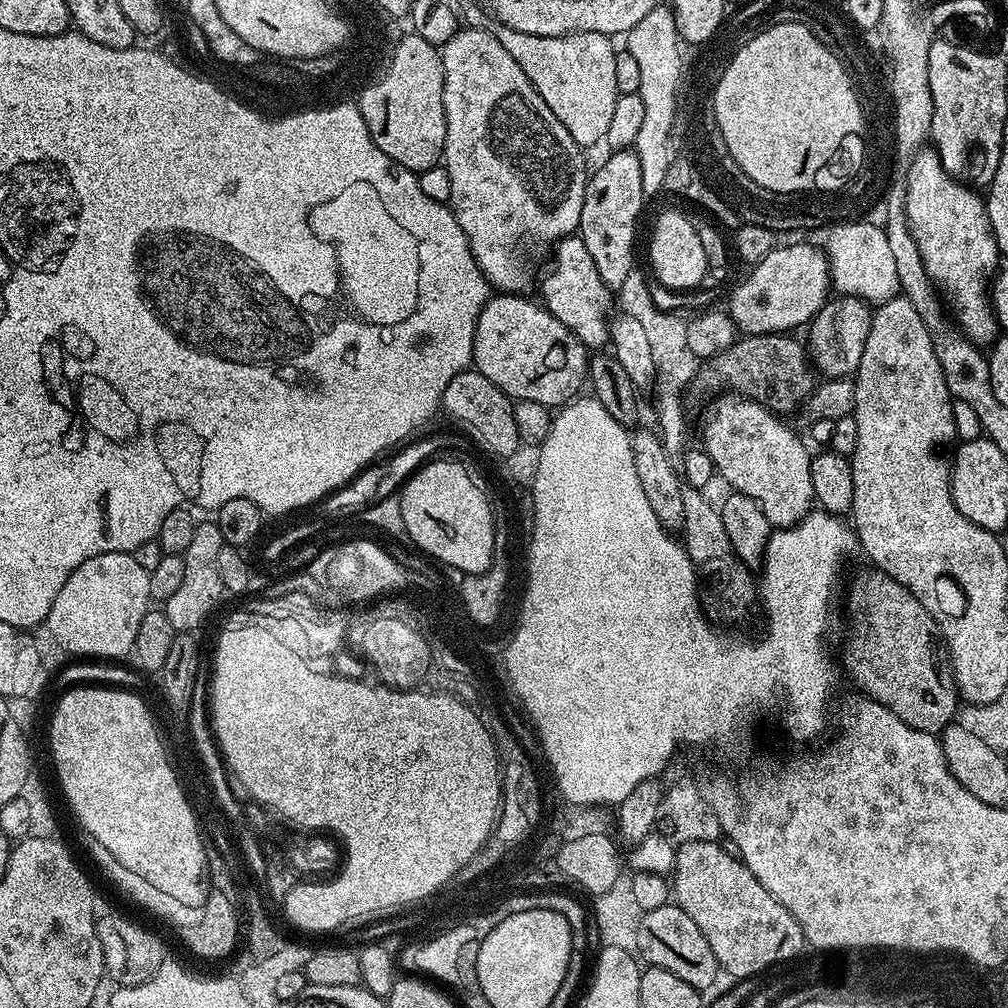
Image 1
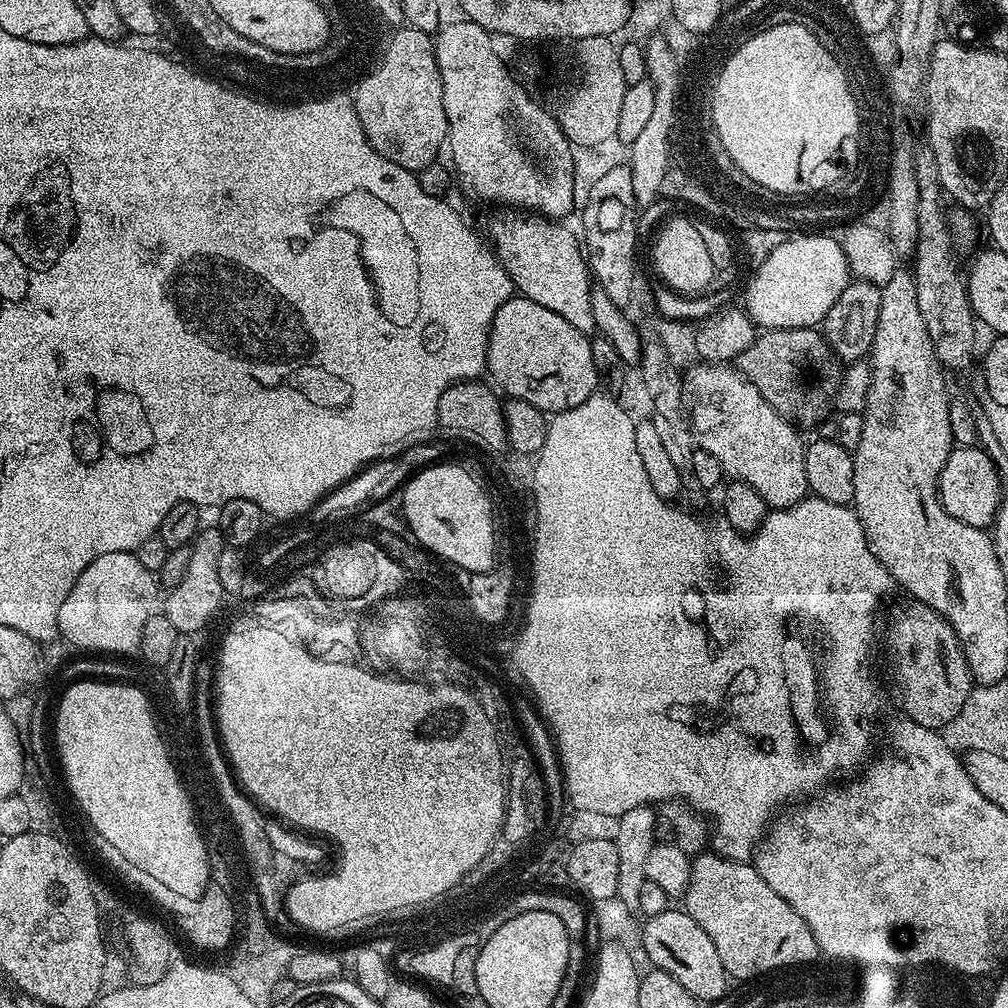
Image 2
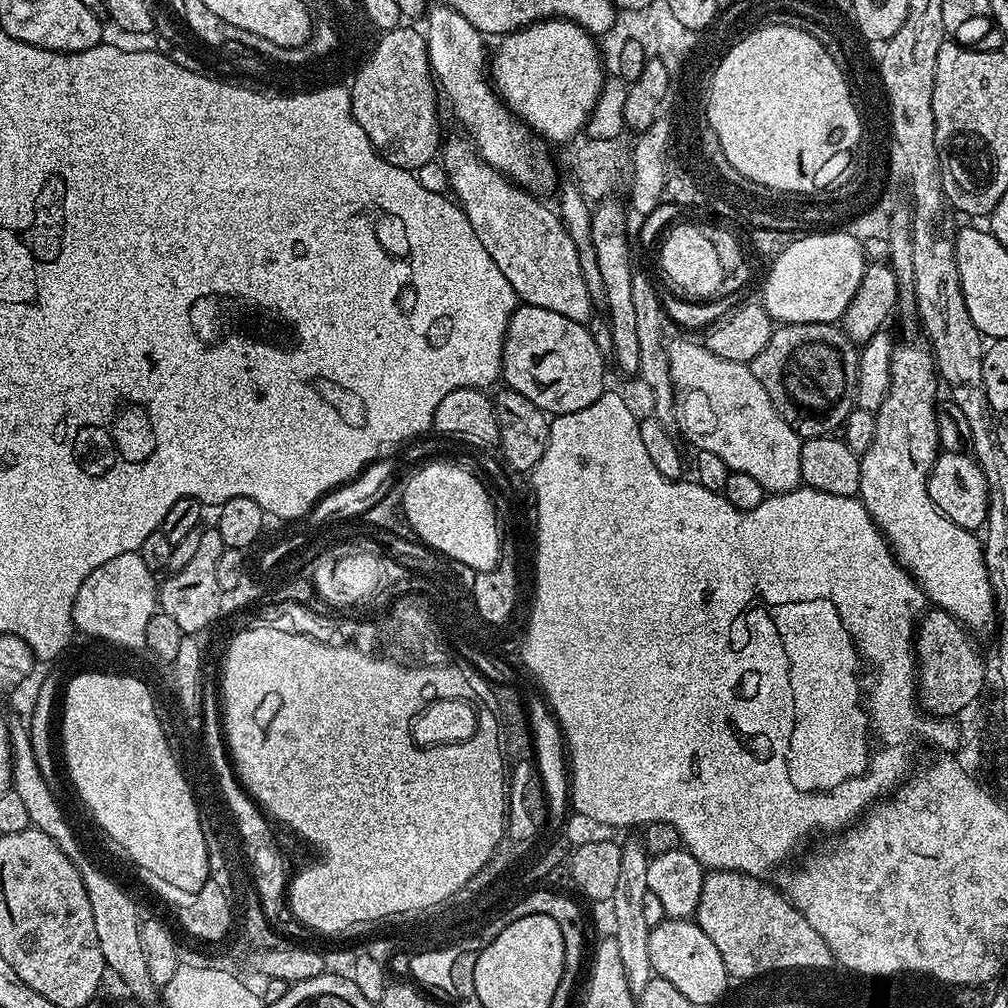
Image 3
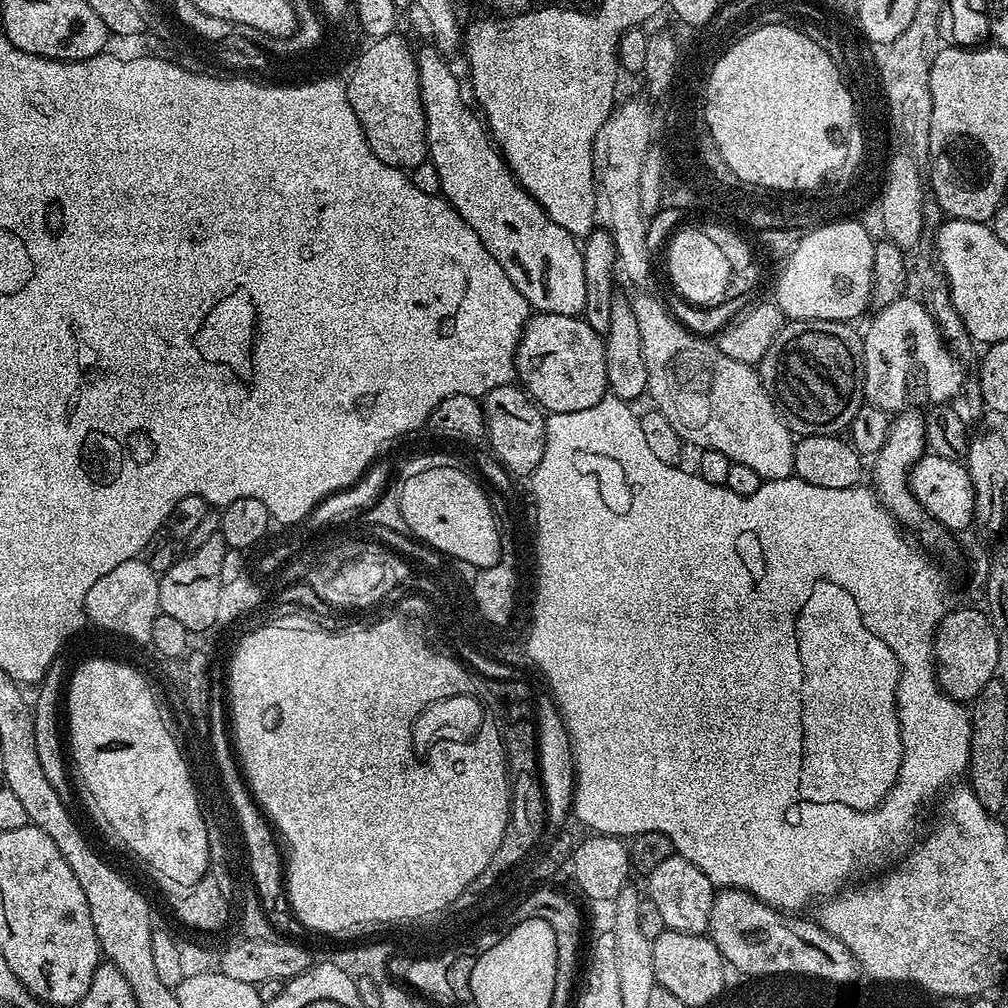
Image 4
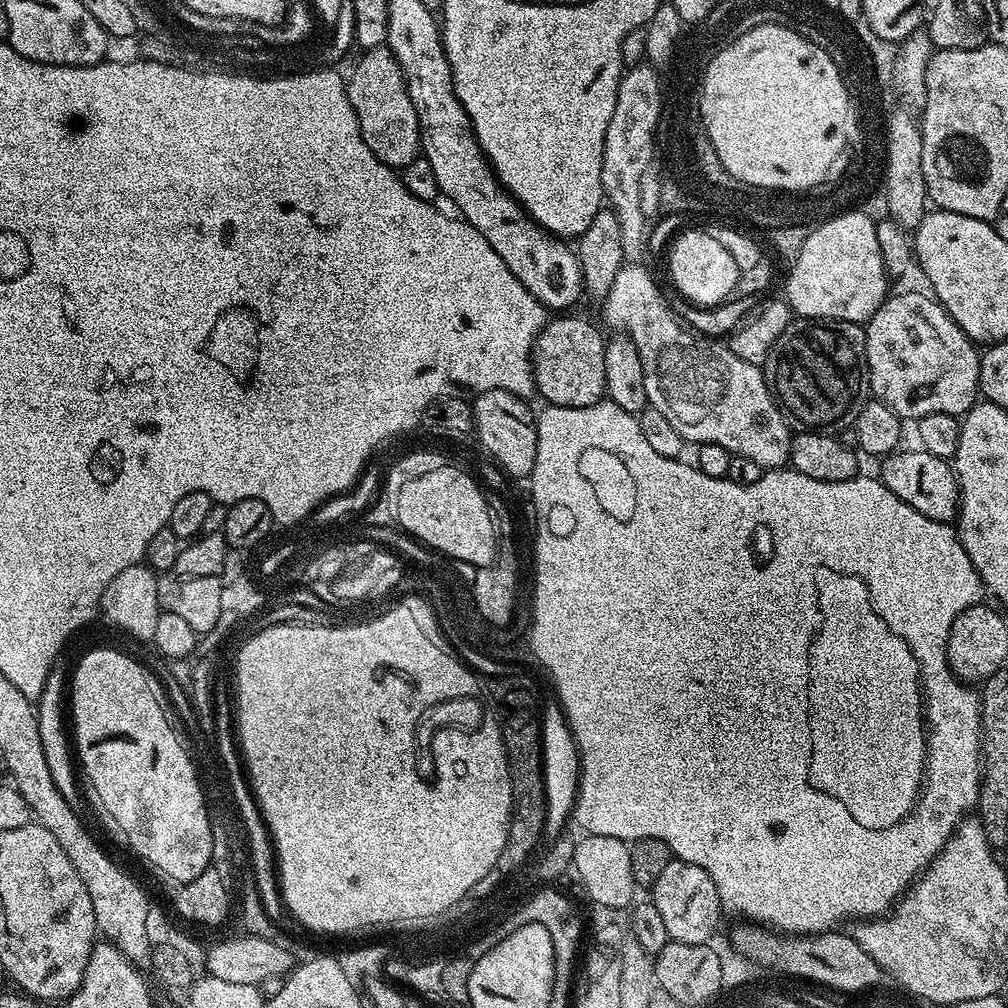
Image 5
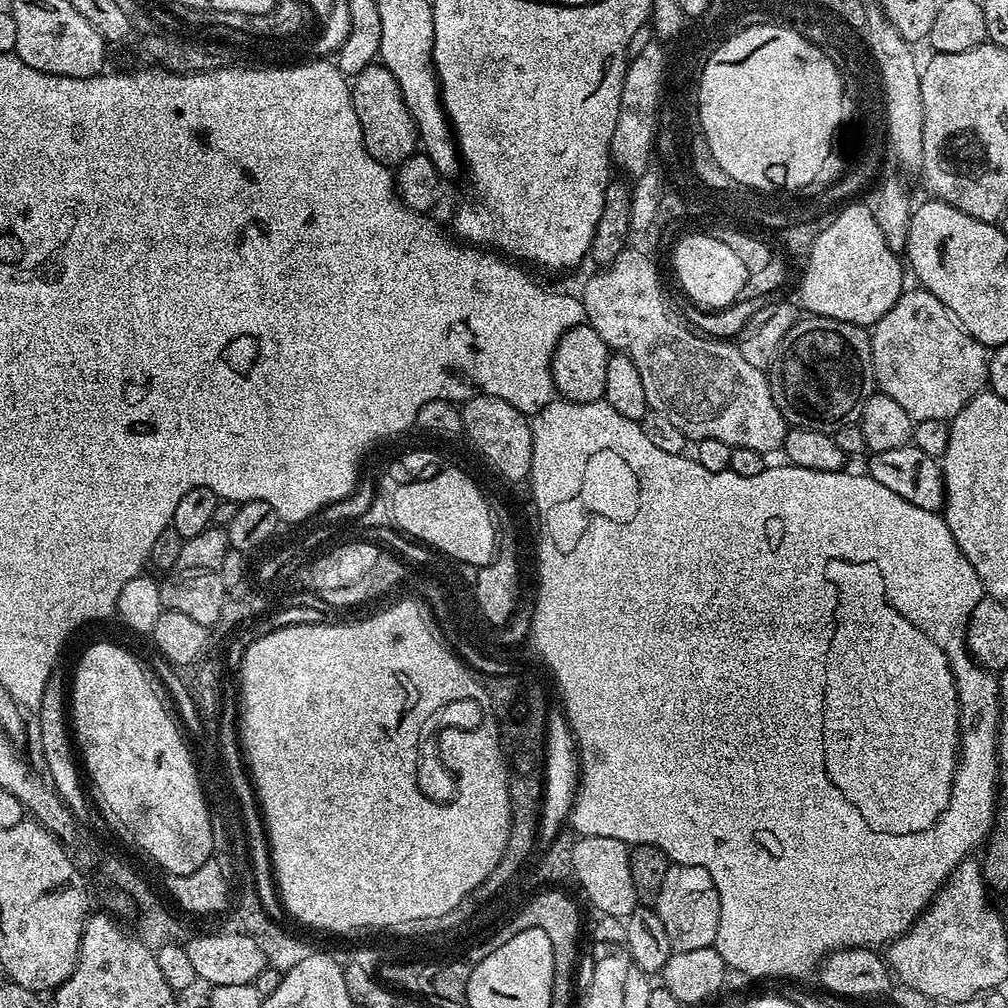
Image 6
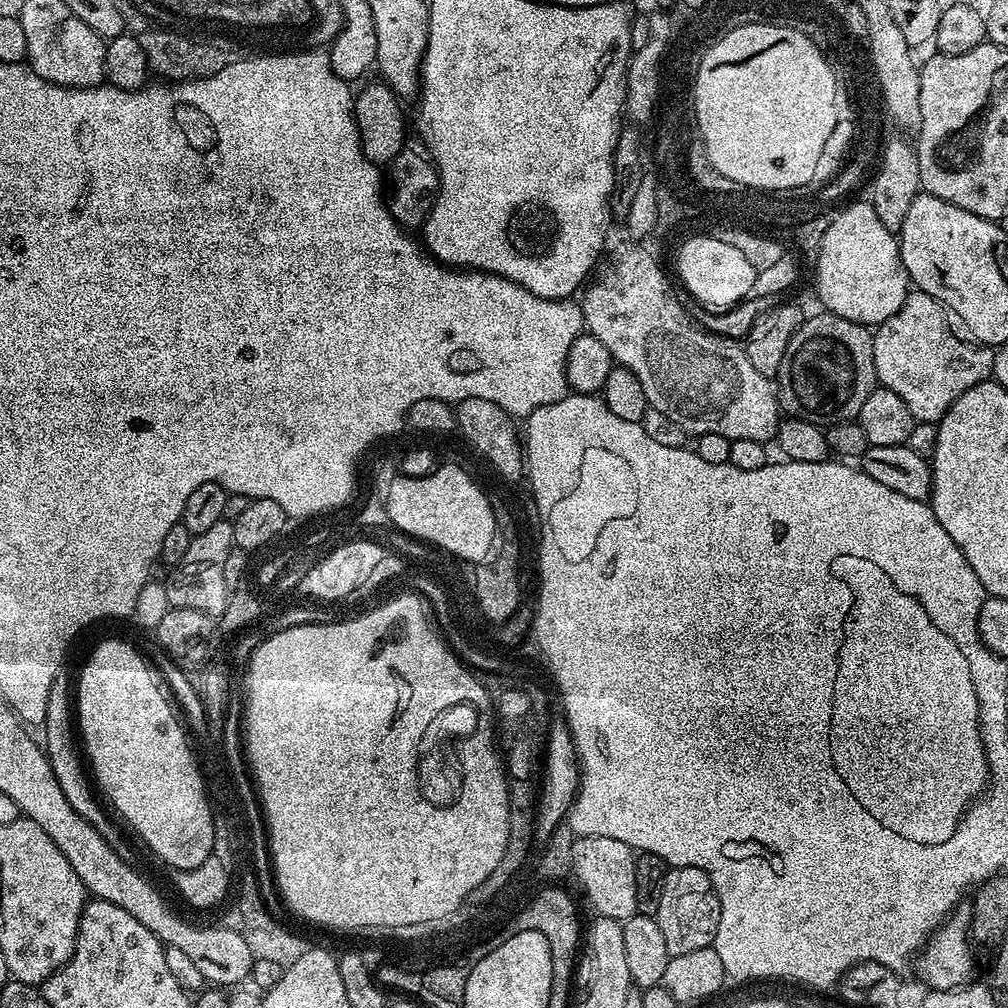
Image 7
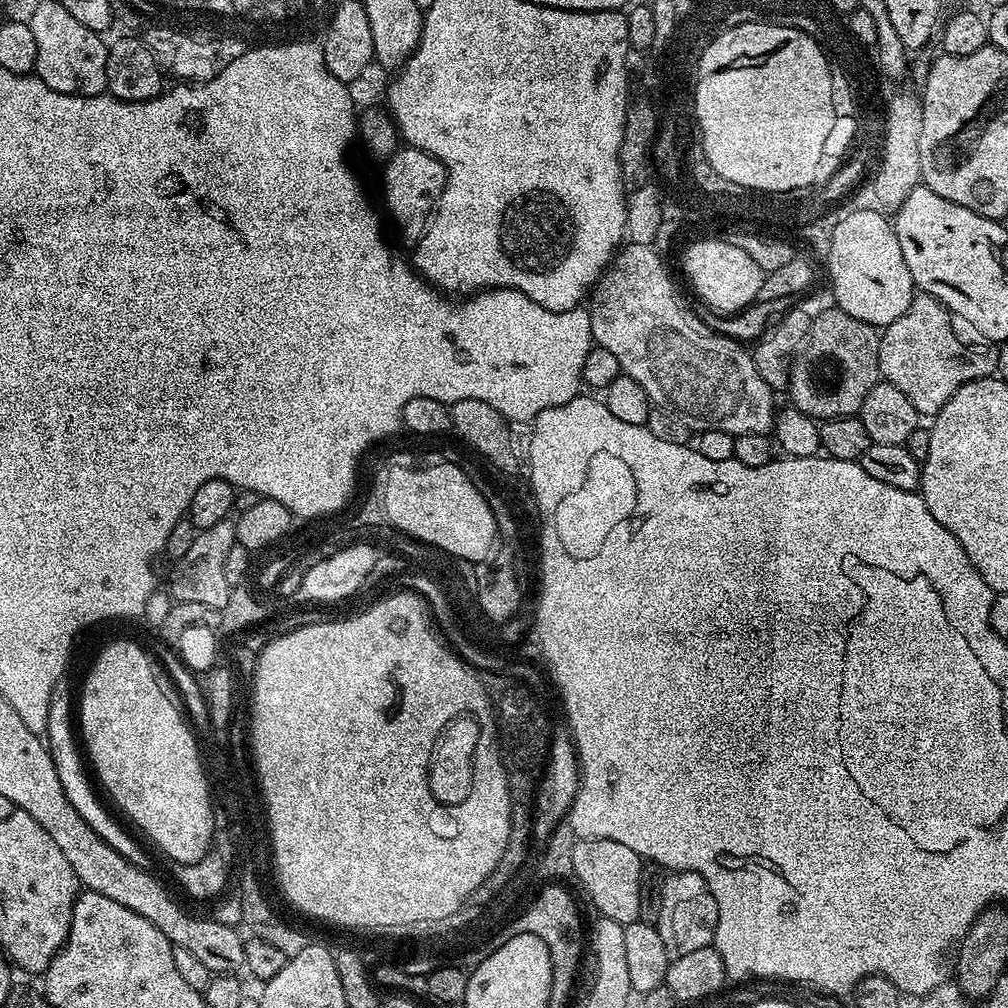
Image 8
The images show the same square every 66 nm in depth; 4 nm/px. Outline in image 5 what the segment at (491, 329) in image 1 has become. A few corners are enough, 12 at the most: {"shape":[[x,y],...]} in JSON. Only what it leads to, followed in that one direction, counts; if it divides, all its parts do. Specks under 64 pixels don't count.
{"shape":[[572,314],[532,345],[536,392],[558,408],[605,399],[605,337]]}

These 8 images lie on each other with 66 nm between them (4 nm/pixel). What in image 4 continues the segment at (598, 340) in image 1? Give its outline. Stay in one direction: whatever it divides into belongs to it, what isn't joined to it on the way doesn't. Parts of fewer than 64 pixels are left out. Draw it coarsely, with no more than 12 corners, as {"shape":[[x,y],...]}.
{"shape":[[439,49],[416,52],[439,195],[529,309],[580,316],[581,245],[517,182]]}

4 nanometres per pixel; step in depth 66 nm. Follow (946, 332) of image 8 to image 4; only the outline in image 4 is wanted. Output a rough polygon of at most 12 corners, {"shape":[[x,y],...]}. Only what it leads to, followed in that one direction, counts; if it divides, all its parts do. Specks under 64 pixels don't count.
{"shape":[[905,294],[863,329],[864,398],[905,407],[917,368],[932,404],[965,391],[923,299]]}

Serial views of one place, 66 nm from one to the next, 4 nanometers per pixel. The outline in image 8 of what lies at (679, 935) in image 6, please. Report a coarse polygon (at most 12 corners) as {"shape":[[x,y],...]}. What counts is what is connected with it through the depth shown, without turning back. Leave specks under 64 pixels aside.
{"shape":[[696,872],[663,877],[655,924],[669,961],[715,941],[718,902]]}

